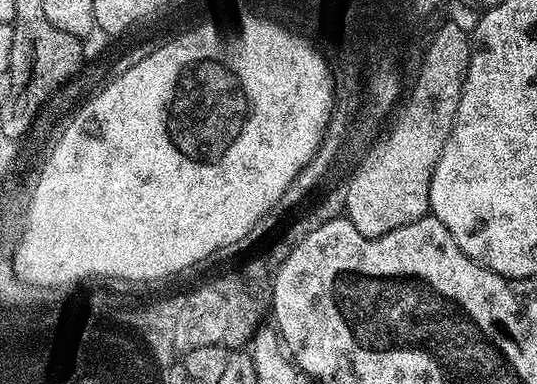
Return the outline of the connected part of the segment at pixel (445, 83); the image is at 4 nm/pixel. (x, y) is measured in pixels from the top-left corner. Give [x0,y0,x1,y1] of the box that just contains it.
[345,22,474,237]

